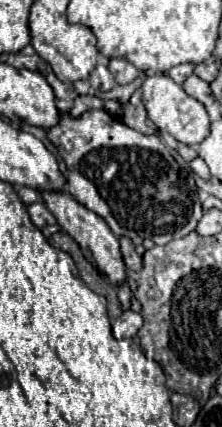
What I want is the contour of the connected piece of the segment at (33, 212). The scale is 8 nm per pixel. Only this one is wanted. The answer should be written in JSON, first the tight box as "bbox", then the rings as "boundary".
{"bbox":[27,201,55,229],"boundary":[[[37,201],[37,203],[29,205],[27,209],[29,209],[29,217],[31,217],[31,221],[33,221],[39,229],[41,229],[41,227],[45,227],[45,225],[55,223],[55,217],[47,211],[47,207],[45,207],[41,201]]]}

